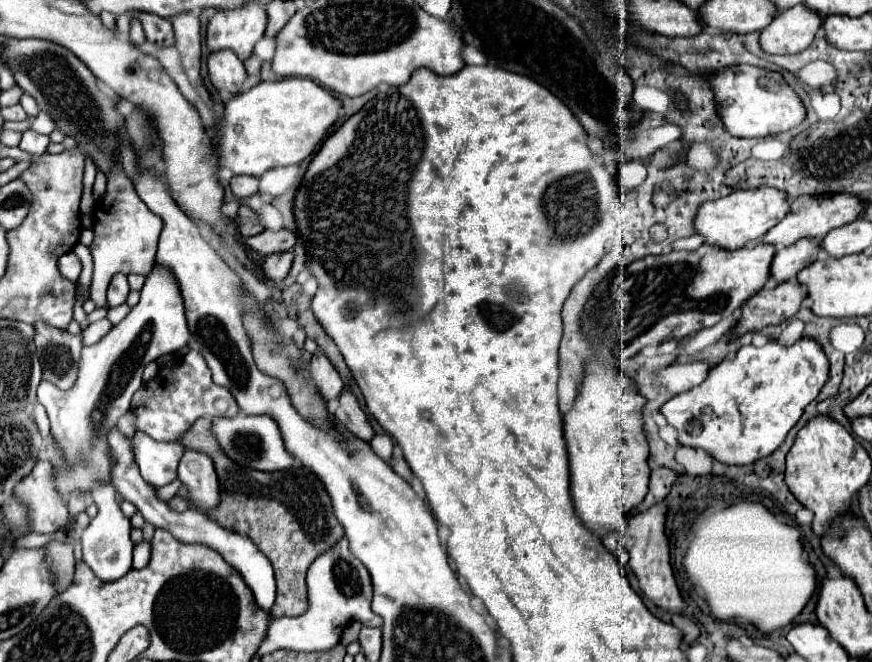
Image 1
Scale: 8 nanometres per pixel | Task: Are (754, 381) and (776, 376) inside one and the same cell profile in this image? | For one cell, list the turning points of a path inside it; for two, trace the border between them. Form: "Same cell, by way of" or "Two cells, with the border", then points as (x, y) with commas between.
Same cell, by way of (765, 376)

